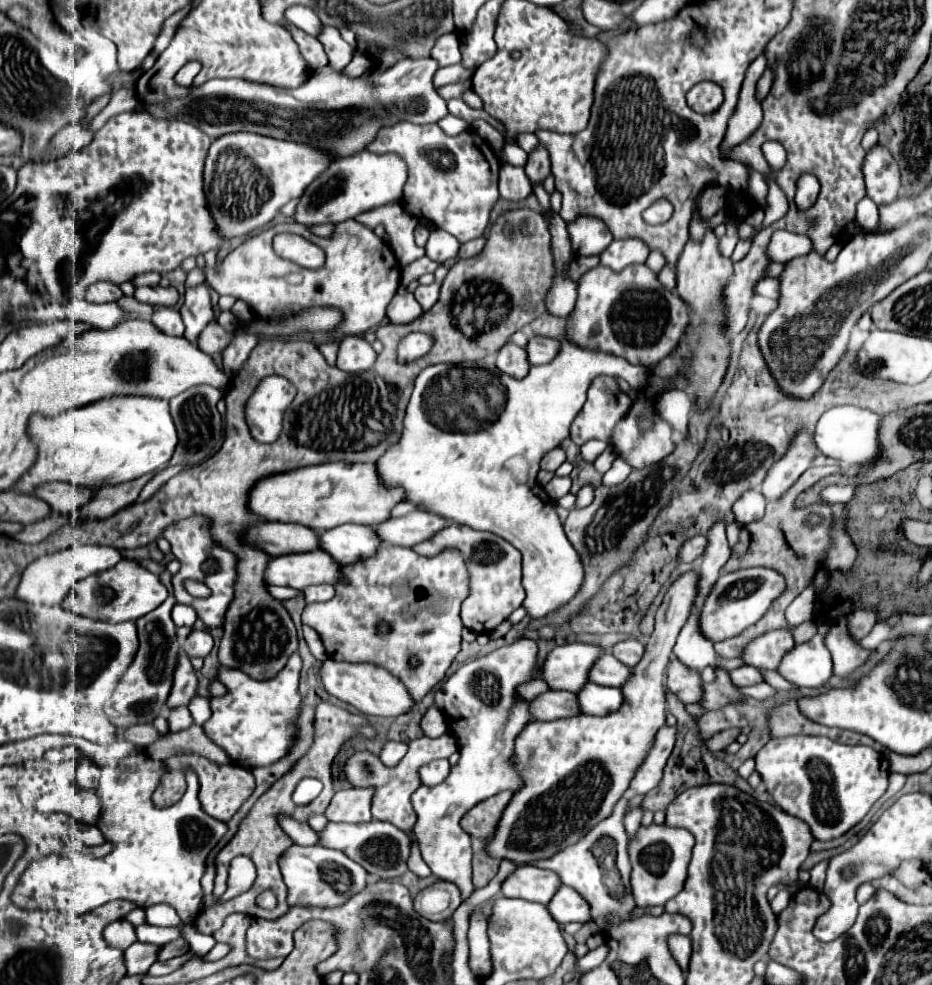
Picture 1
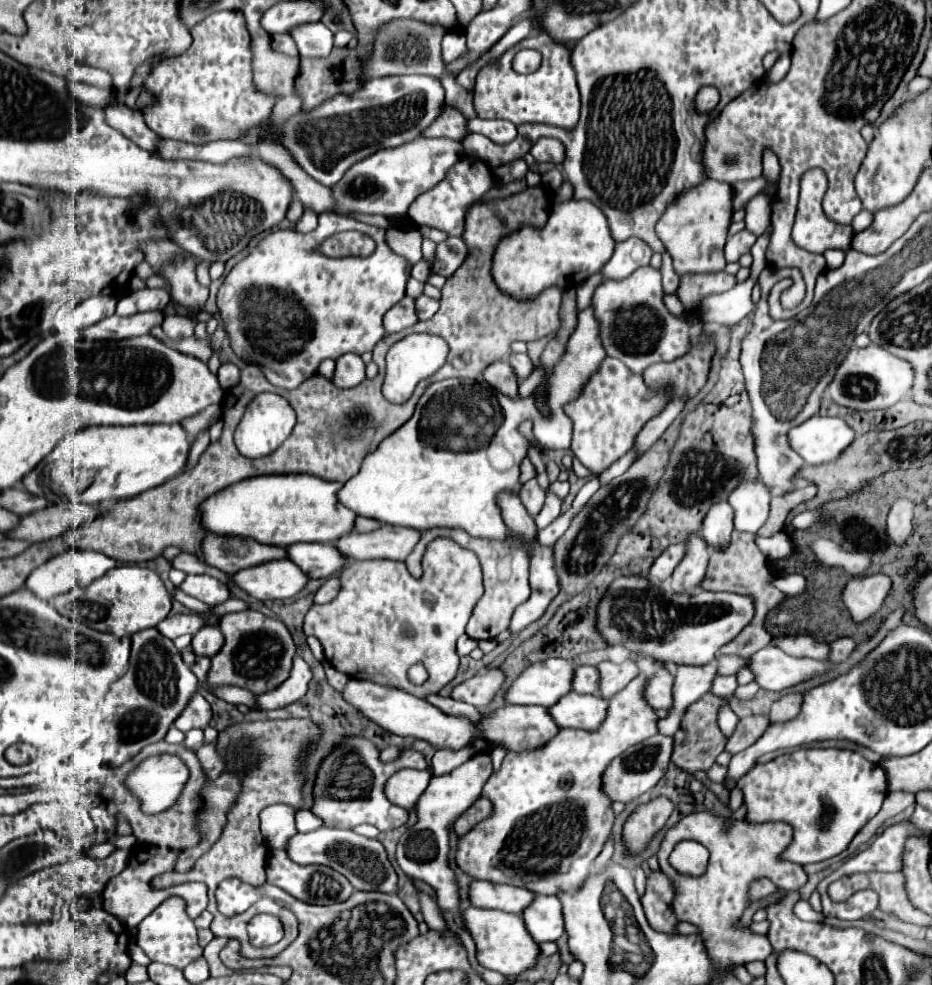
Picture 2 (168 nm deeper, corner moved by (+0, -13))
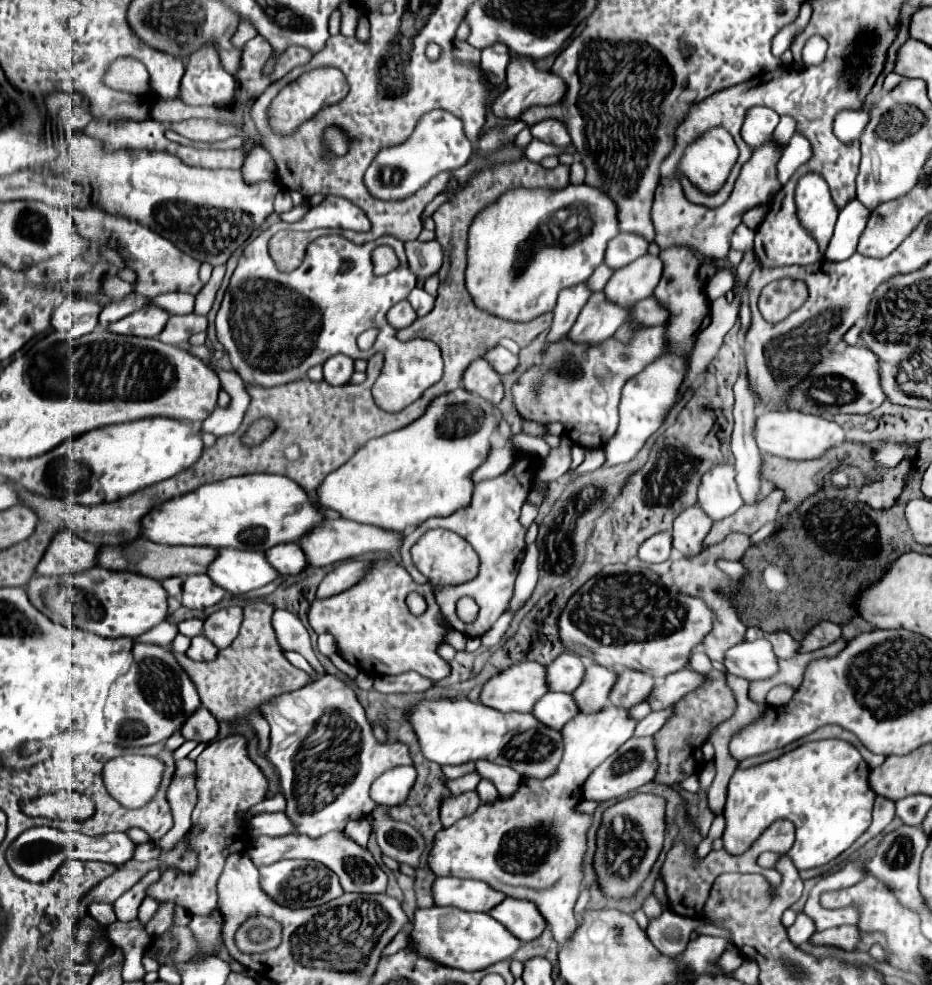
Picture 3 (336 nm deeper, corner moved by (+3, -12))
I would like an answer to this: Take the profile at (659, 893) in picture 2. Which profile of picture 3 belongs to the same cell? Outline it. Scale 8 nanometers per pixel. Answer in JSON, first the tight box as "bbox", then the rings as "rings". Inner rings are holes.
{"bbox":[647,910,710,956],"rings":[[[663,910],[661,916],[651,918],[647,926],[647,936],[653,946],[665,956],[677,956],[689,942],[689,936],[695,928],[710,925],[709,920],[703,918],[683,918],[675,912]]]}

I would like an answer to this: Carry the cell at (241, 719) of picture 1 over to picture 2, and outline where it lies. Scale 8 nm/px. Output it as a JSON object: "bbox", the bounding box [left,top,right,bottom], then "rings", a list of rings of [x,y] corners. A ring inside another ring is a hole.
{"bbox":[258,655,312,711],"rings":[[[296,655],[290,679],[286,679],[286,683],[276,687],[274,691],[260,695],[258,697],[258,709],[264,709],[264,711],[266,709],[278,709],[278,707],[286,707],[286,705],[302,699],[308,691],[310,681],[312,681],[312,671],[310,671],[308,663]]]}

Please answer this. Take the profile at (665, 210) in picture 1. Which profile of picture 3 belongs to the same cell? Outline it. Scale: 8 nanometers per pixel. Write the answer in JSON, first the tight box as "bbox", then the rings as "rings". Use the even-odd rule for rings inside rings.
{"bbox":[651,140,781,260],"rings":[[[773,140],[753,150],[753,156],[741,168],[741,174],[735,180],[735,188],[729,200],[717,208],[707,208],[707,206],[689,202],[677,180],[663,178],[655,192],[653,214],[651,214],[653,224],[655,224],[655,242],[659,244],[659,248],[663,250],[671,246],[685,246],[685,248],[691,248],[699,256],[699,260],[711,260],[711,258],[723,260],[729,252],[731,232],[741,224],[741,216],[747,210],[771,200],[773,194],[779,192],[781,184],[777,180],[777,168],[775,168],[779,156],[781,152]]]}

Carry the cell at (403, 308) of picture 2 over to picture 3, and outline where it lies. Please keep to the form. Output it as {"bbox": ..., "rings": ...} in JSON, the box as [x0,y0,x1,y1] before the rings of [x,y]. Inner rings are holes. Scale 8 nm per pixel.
{"bbox":[387,300,417,330],"rings":[[[407,300],[395,304],[395,306],[387,312],[387,322],[389,322],[395,330],[413,324],[415,318],[417,318],[417,314],[415,314],[415,310],[411,308],[411,304],[409,304]]]}

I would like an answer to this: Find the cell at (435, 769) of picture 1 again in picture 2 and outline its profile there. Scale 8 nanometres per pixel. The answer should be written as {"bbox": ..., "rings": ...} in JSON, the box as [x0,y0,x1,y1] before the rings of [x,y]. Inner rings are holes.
{"bbox":[386,769,432,809],"rings":[[[400,769],[386,781],[386,797],[392,803],[398,803],[398,807],[412,809],[416,801],[420,799],[422,791],[428,787],[432,773],[428,769]]]}

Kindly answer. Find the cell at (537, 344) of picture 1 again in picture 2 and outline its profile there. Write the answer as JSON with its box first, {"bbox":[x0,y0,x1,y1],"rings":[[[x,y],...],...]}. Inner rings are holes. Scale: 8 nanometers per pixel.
{"bbox":[508,353,532,381],"rings":[[[510,353],[508,355],[508,363],[514,369],[518,381],[524,381],[530,373],[532,373],[532,361],[528,359],[528,355],[518,355],[518,353]]]}

